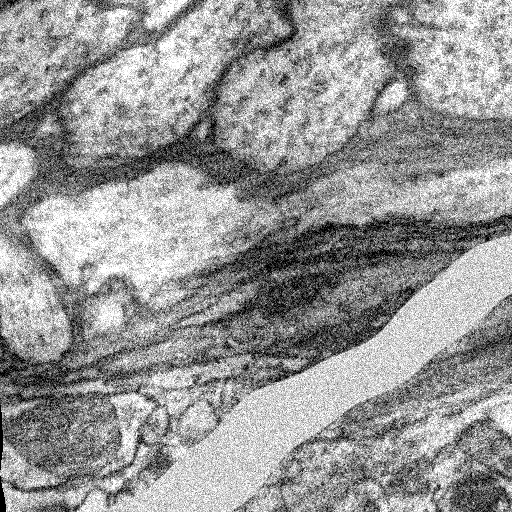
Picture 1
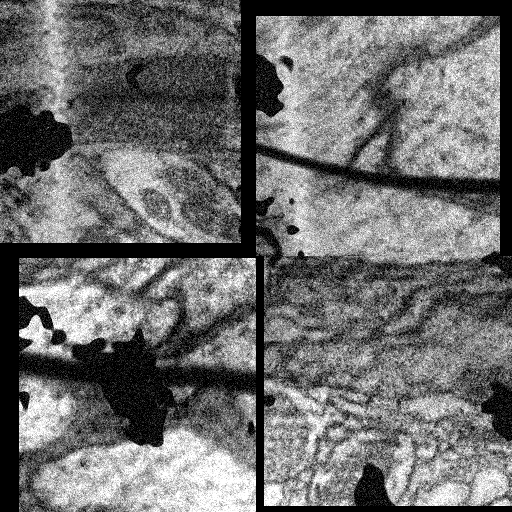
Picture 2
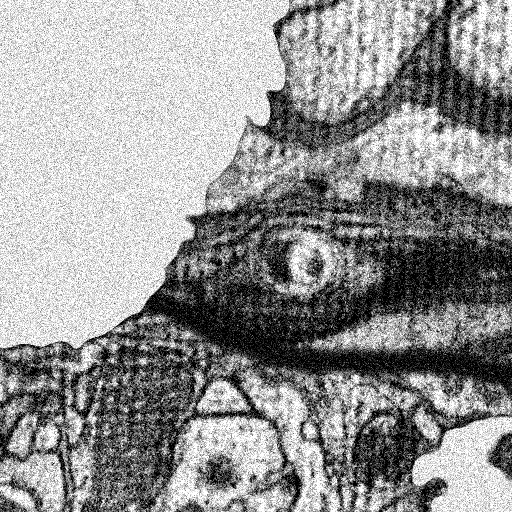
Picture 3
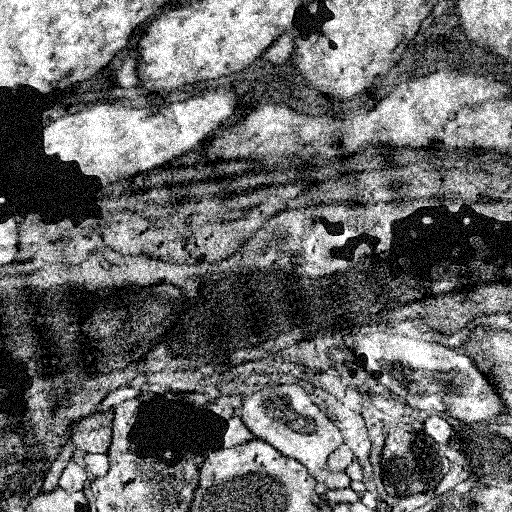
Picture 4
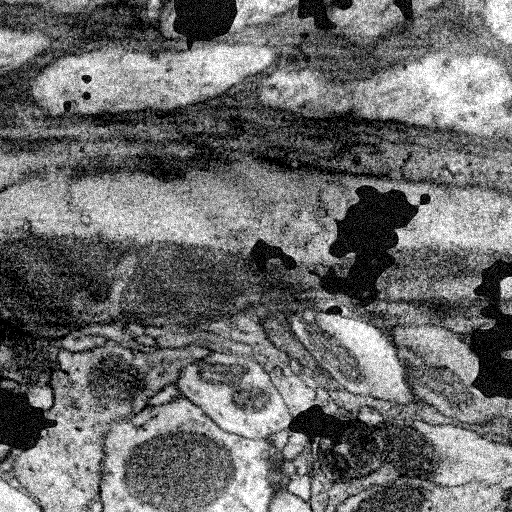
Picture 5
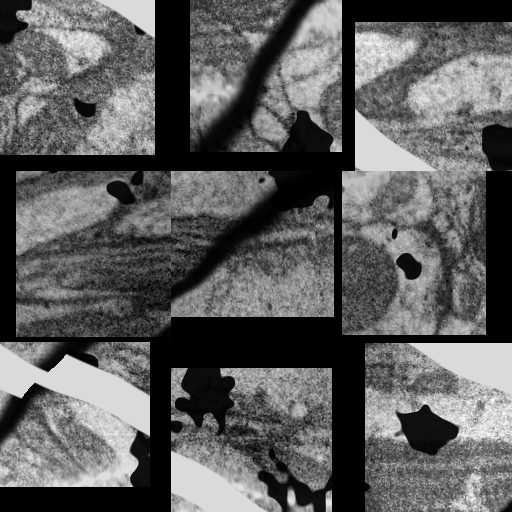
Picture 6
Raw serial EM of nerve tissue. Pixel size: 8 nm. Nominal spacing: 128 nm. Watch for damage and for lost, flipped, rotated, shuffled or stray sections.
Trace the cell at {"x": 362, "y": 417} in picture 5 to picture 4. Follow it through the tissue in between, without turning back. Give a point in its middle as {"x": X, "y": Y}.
{"x": 438, "y": 427}

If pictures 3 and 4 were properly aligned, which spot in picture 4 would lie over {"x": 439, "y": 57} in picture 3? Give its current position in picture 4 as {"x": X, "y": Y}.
{"x": 439, "y": 48}

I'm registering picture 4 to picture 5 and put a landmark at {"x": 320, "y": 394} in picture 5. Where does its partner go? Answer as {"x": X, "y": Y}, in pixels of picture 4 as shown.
{"x": 372, "y": 405}

